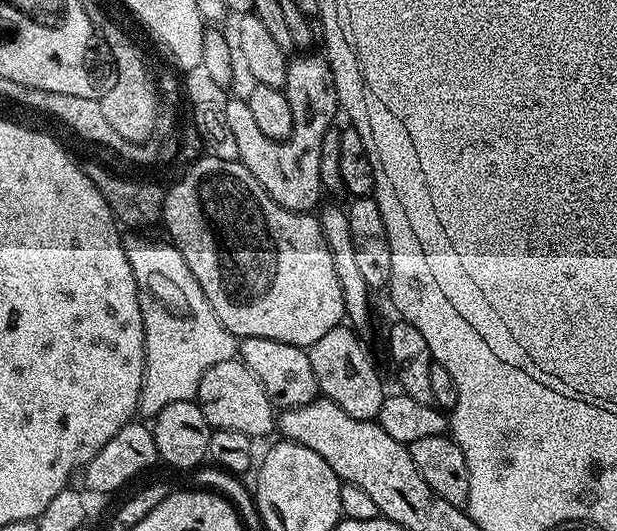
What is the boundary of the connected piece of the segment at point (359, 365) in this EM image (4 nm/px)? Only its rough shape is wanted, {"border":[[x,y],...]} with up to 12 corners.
{"border":[[349,325],[309,346],[321,397],[377,419],[382,390]]}

